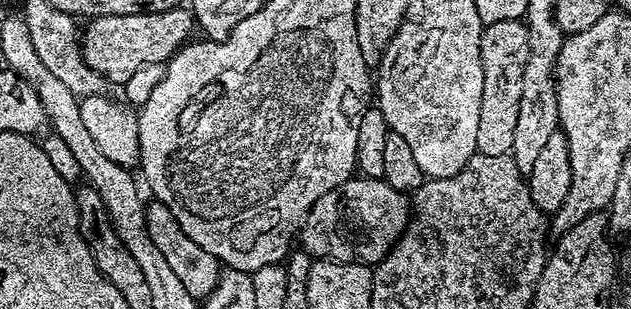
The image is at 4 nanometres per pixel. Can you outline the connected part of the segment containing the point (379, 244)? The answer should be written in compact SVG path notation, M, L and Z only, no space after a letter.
M353 178L314 202L300 225L298 244L318 260L375 266L400 239L409 219L410 200L405 193L394 190L384 180Z

